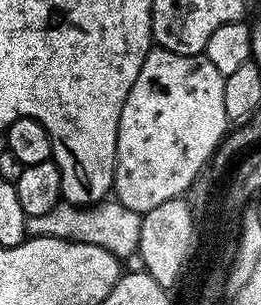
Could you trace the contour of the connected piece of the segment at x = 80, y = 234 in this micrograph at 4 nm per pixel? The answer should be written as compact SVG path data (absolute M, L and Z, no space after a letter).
M106 199L94 206L78 206L62 201L46 215L28 217L27 235L32 237L61 238L64 241L91 243L111 251L119 259L138 252L142 231L142 214L130 211L115 199Z

